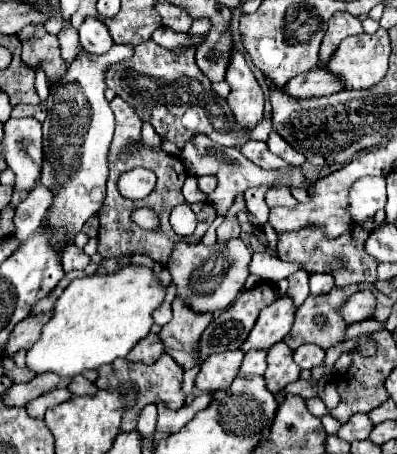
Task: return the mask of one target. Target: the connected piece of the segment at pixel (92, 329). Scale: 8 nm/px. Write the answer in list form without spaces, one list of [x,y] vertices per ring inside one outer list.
[[[125,266],[113,274],[93,274],[73,280],[55,302],[51,320],[43,326],[41,338],[27,350],[25,366],[35,374],[53,372],[73,378],[85,370],[97,370],[117,358],[125,358],[131,348],[149,334],[151,312],[163,302],[165,290],[151,268]]]

